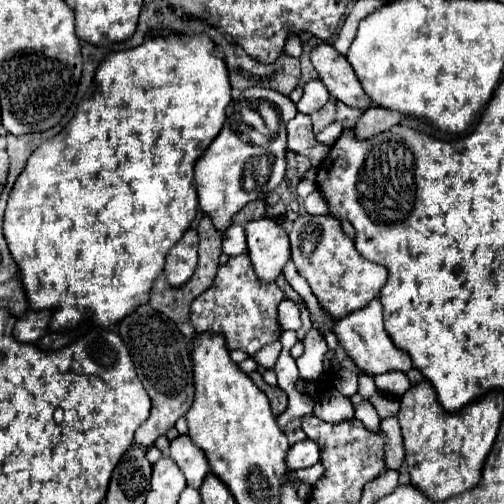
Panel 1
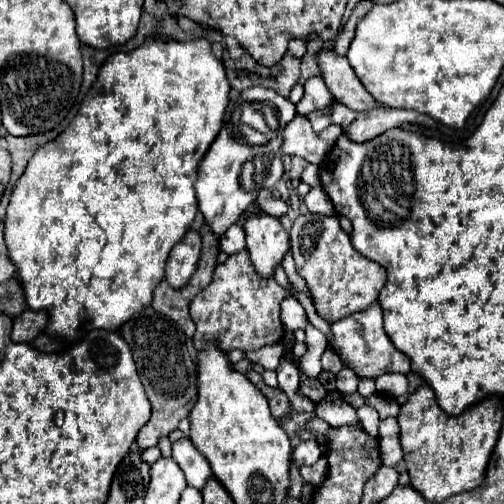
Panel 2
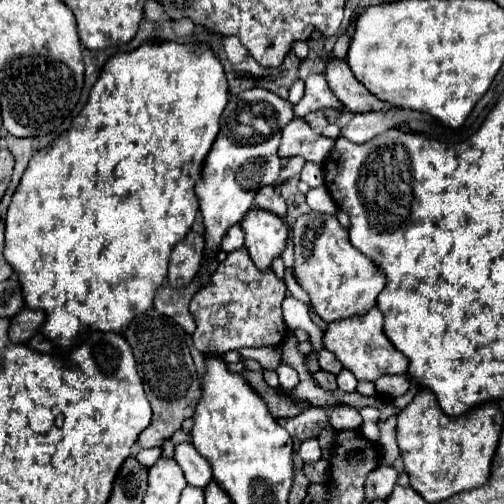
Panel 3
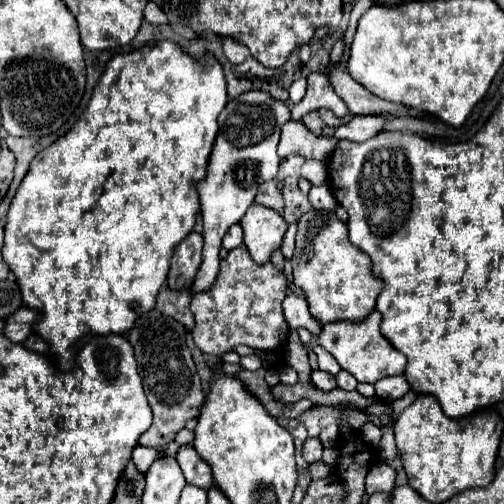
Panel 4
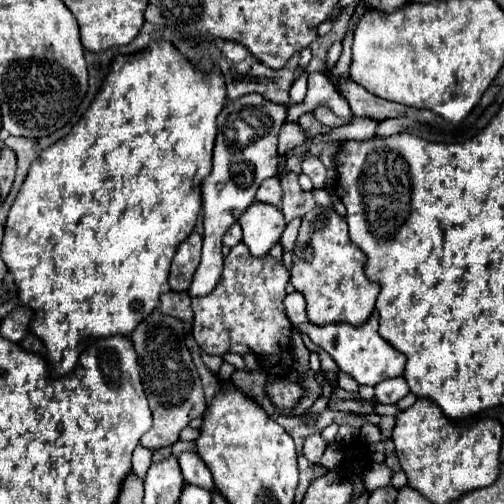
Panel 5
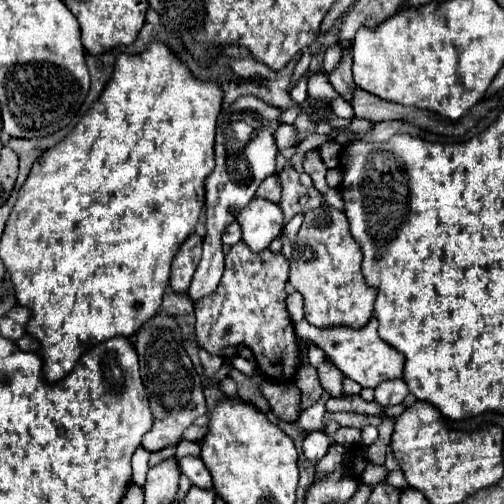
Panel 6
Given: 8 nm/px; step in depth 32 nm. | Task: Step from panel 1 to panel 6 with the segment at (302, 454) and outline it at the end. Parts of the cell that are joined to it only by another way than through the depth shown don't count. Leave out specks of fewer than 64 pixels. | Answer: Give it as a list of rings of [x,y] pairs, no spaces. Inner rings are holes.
[[[310,432],[306,438],[304,438],[304,456],[316,464],[328,450],[332,442],[324,436],[324,432]]]

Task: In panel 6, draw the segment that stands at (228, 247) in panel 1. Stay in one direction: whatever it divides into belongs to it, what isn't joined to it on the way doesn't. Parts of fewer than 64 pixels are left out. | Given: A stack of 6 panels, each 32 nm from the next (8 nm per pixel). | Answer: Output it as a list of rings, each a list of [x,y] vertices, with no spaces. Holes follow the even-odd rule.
[[[234,222],[234,224],[230,224],[228,228],[226,228],[226,232],[224,232],[224,236],[222,236],[222,242],[226,244],[226,246],[234,246],[234,244],[238,244],[242,240],[242,230],[240,230],[240,226]]]

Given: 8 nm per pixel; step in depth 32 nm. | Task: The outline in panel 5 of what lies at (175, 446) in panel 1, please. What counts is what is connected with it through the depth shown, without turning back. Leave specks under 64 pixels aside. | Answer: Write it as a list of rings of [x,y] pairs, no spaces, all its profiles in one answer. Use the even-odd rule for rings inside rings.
[[[182,452],[178,456],[178,464],[180,464],[182,474],[184,474],[188,484],[200,486],[204,490],[212,490],[214,488],[212,474],[208,472],[208,466],[204,464],[204,460],[200,460],[200,456],[196,452]]]

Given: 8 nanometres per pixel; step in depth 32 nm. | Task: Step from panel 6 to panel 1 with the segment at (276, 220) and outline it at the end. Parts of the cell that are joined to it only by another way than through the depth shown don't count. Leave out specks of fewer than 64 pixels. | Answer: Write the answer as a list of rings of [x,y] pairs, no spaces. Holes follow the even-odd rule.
[[[268,216],[252,220],[244,230],[248,238],[248,256],[256,276],[264,282],[276,282],[290,260],[288,234]]]

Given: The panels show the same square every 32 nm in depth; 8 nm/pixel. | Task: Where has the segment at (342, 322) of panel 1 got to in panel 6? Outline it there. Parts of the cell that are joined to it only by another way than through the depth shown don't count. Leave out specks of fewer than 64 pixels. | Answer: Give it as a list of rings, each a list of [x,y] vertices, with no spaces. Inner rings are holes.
[[[370,318],[368,324],[362,326],[362,328],[358,328],[358,330],[356,328],[350,328],[350,326],[316,328],[316,326],[308,324],[306,320],[294,324],[294,330],[296,330],[296,334],[302,340],[304,338],[310,338],[316,346],[320,346],[326,352],[326,356],[344,372],[344,376],[352,378],[360,386],[376,388],[384,380],[394,380],[394,378],[400,378],[402,376],[402,368],[404,368],[406,358],[378,336],[376,318]]]

